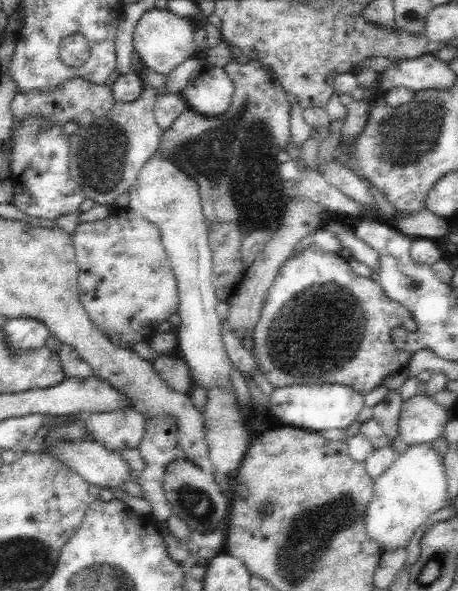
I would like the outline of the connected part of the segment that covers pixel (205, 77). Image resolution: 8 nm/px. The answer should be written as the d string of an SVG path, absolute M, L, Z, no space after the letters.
M205 62L190 74L183 90L191 110L214 117L223 114L232 103L234 84L224 67Z

